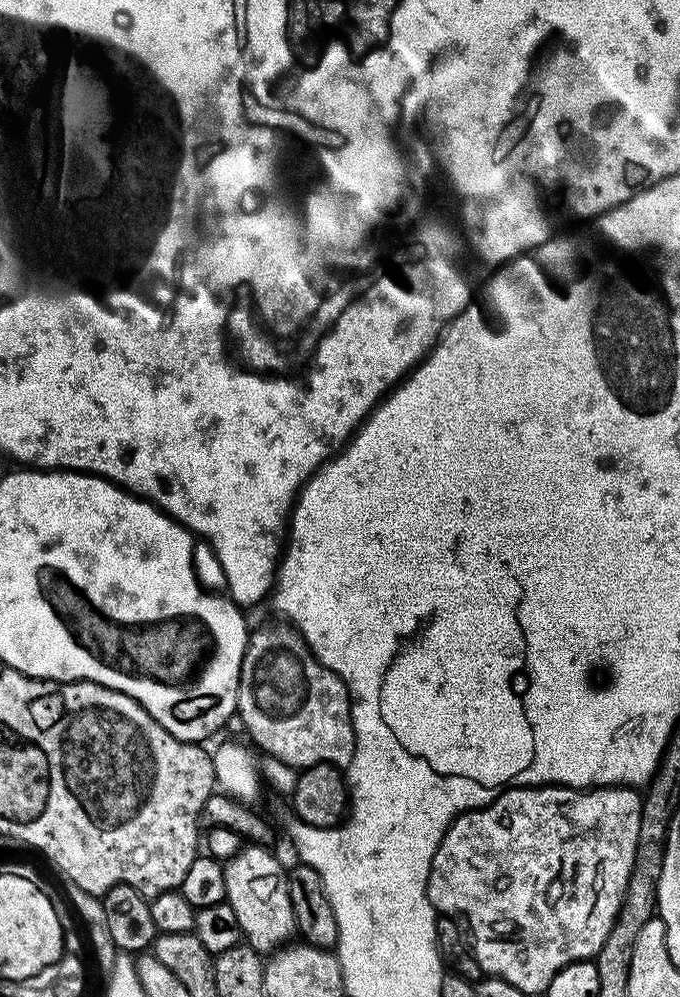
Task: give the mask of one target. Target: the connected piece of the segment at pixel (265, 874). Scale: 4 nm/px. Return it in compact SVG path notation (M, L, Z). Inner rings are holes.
M244 846L234 859L224 864L226 874L226 903L234 910L238 918L238 926L242 933L243 943L249 944L253 950L261 954L271 954L281 946L287 945L291 936L297 935L294 908L290 906L288 893L288 874L285 865L280 865L280 860L264 846Z

